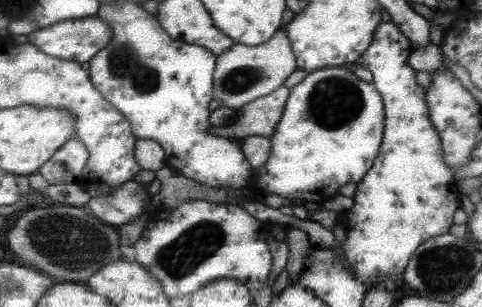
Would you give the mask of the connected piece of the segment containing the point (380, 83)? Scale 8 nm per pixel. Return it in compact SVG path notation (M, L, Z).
M393 21L382 22L370 48L353 65L363 67L374 75L372 78L375 88L386 107L386 130L379 156L363 180L357 183L357 193L352 198L354 203L351 209L339 213L340 224L346 229L346 242L342 246L346 254L344 260L353 268L356 279L369 287L383 284L385 276L395 281L402 276L403 280L404 268L410 264L419 246L424 241L448 233L454 213L461 206L459 201L462 195L458 192L458 183L451 167L447 165L439 130L431 122L427 88L418 86L417 72L410 66L413 49L411 39Z

